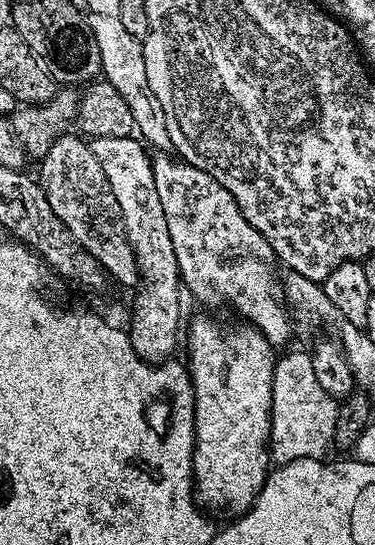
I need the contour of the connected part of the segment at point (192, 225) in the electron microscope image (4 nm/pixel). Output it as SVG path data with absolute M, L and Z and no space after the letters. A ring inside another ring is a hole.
M155 154L150 164L156 177L156 193L160 193L160 205L164 205L168 221L168 237L172 237L172 249L176 249L183 288L202 303L227 303L268 342L275 345L288 342L292 315L284 302L280 275L274 272L274 250L246 220L232 193L208 173L173 154Z

